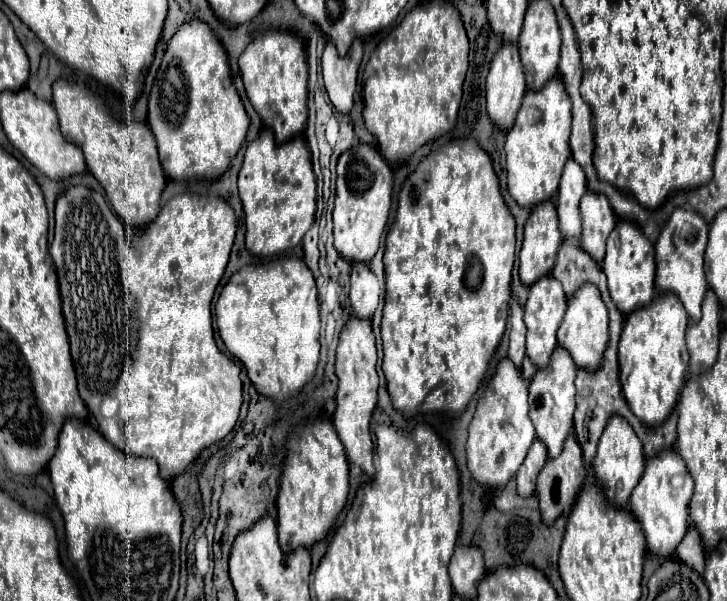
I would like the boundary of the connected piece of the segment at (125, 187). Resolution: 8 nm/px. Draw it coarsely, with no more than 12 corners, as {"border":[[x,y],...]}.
{"border":[[54,84],[62,136],[84,152],[128,238],[158,216],[166,176],[148,124]]}

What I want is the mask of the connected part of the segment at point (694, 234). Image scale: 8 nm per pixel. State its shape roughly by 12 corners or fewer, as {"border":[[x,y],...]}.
{"border":[[676,208],[656,242],[656,288],[692,322],[708,282],[708,224]]}

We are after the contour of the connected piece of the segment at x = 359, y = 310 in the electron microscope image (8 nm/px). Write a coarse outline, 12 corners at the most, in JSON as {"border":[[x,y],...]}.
{"border":[[352,264],[350,302],[356,318],[372,318],[378,280],[366,264]]}

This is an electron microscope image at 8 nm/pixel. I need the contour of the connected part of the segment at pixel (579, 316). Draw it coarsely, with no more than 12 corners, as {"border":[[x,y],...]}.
{"border":[[594,284],[568,300],[558,344],[578,368],[600,368],[608,310]]}

